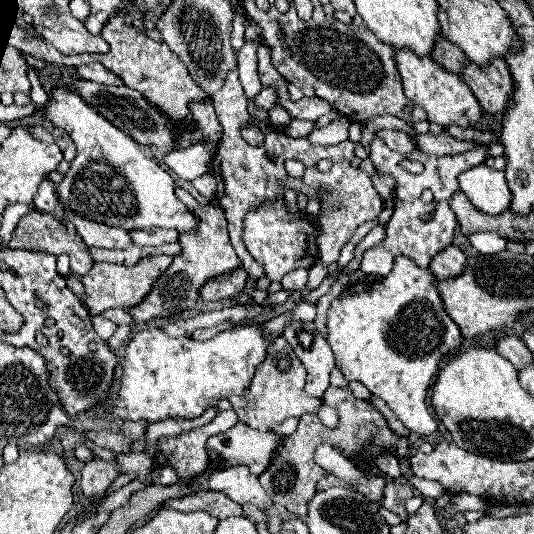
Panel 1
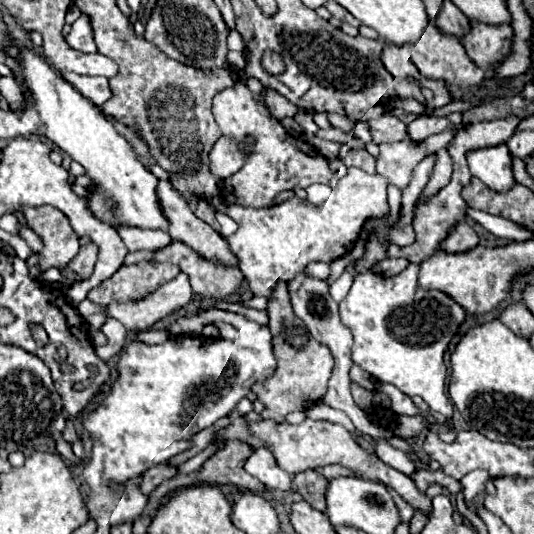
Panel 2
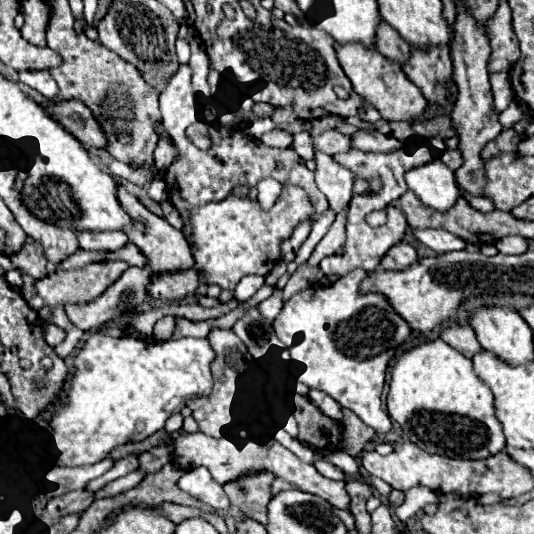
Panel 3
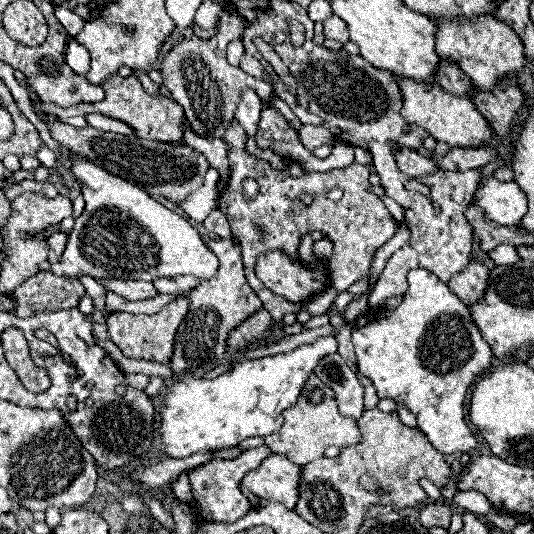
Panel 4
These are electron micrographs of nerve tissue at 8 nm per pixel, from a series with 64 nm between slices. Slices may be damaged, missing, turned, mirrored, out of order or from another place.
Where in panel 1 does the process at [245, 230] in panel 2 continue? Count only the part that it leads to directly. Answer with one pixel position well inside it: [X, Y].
[280, 242]

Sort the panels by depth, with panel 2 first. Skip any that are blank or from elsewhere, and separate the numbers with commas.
2, 3, 1, 4

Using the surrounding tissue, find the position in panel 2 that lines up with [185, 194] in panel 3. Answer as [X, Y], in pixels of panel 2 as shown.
[236, 200]

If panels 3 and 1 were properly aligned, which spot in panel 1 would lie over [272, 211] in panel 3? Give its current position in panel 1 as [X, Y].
[319, 208]

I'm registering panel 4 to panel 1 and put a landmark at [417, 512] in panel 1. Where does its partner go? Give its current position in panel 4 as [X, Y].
[460, 529]

